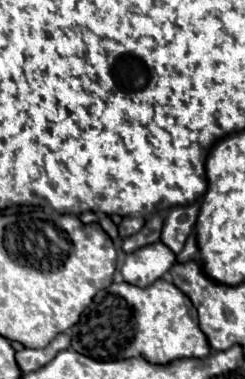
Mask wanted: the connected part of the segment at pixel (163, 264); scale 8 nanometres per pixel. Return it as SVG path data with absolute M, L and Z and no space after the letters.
M154 242L126 254L120 272L128 284L142 288L162 278L172 268L174 260L176 256L170 252L170 248L166 248L162 242Z

